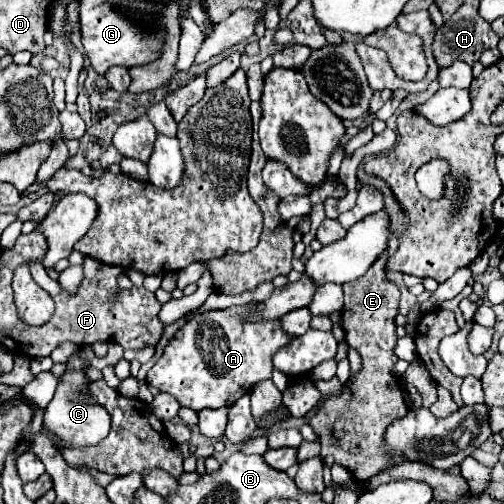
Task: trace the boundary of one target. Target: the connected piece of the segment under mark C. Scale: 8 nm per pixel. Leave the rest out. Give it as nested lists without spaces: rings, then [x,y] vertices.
[[[73,353],[67,361],[67,369],[59,379],[55,397],[51,399],[51,403],[45,409],[45,419],[43,425],[47,427],[49,433],[55,435],[53,447],[61,453],[63,449],[71,447],[71,449],[83,449],[83,447],[91,447],[97,445],[99,441],[103,441],[109,435],[111,429],[111,419],[109,413],[91,397],[89,393],[89,383],[91,379],[83,373],[89,367],[89,363],[81,357],[81,353]]]

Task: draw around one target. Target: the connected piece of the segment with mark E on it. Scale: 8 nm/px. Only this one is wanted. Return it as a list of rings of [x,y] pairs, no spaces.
[[[387,249],[375,259],[369,271],[343,285],[345,307],[341,311],[341,325],[345,331],[345,341],[351,349],[355,349],[363,359],[363,369],[355,375],[353,381],[345,383],[343,393],[327,399],[323,407],[315,413],[309,425],[317,431],[321,439],[321,455],[333,455],[337,463],[347,467],[357,481],[367,481],[379,471],[389,469],[387,461],[383,461],[383,429],[395,417],[403,417],[409,411],[403,391],[399,389],[399,377],[391,375],[391,367],[397,363],[393,347],[397,343],[393,317],[397,315],[399,289],[387,279],[385,263]]]

